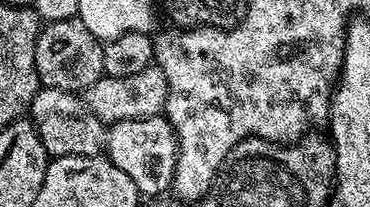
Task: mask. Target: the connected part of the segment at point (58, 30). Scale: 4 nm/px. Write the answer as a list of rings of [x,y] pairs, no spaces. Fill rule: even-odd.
[[[78,17],[47,23],[39,32],[35,60],[39,82],[44,87],[83,93],[104,76],[104,44]]]

